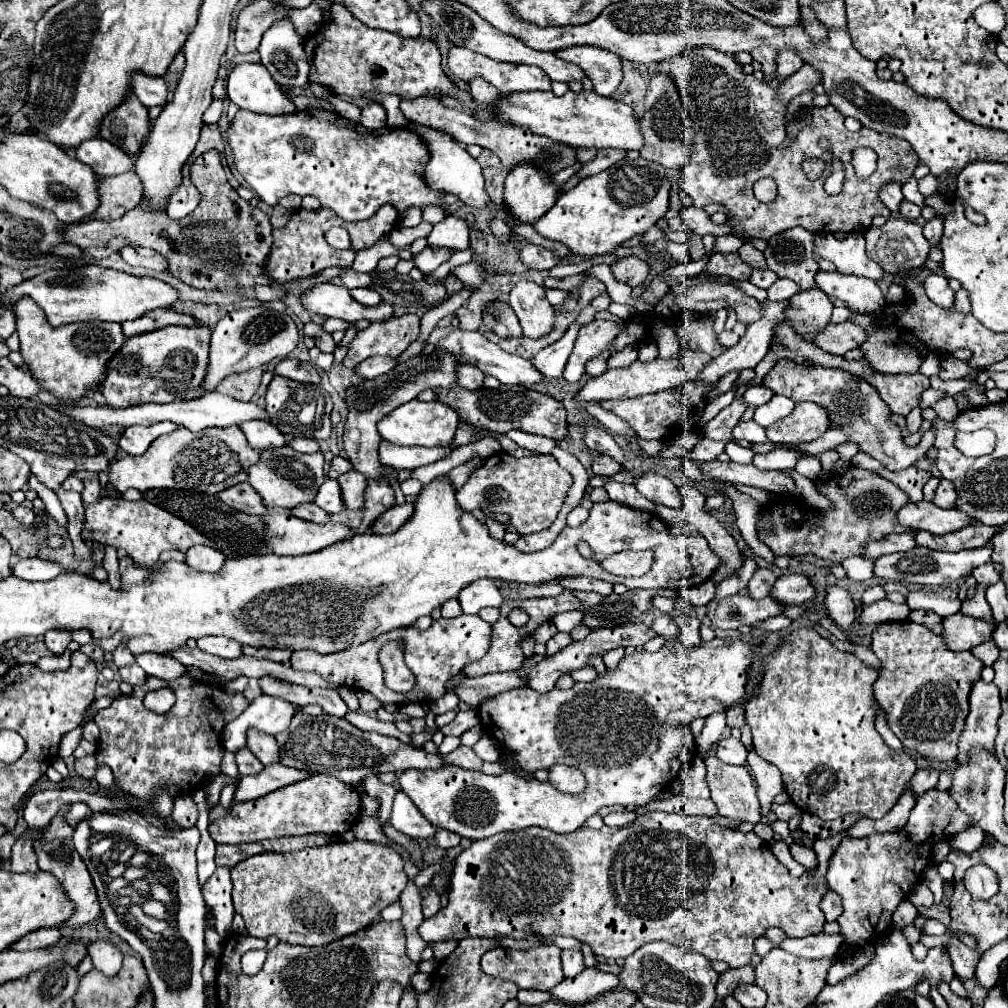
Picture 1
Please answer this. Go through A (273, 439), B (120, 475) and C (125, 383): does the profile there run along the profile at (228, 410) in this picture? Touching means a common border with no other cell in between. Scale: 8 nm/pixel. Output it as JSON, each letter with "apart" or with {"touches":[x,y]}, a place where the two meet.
{"A":{"touches":[255,420]},"B":{"touches":[208,427]},"C":{"touches":[154,402]}}

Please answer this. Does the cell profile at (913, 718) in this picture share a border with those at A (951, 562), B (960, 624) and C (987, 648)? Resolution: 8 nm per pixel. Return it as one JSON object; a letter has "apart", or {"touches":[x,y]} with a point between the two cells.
{"A":"apart","B":{"touches":[951,647]},"C":{"touches":[977,658]}}

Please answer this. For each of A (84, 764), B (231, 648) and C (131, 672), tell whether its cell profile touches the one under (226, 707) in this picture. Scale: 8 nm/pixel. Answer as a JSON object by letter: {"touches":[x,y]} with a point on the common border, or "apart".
{"A":{"touches":[96,759]},"B":"apart","C":{"touches":[141,684]}}

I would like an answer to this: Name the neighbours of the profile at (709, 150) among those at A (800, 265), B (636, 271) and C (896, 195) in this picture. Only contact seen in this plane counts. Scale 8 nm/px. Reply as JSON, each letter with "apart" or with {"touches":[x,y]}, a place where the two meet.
{"A":{"touches":[792,228]},"B":"apart","C":{"touches":[882,200]}}

